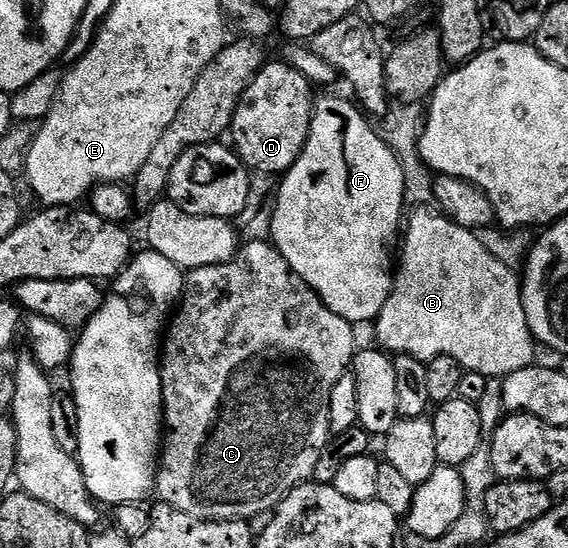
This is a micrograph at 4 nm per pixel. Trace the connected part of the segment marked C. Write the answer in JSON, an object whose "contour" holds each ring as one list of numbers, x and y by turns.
{"contour":[[261,240,242,243,237,255,227,263,192,269,185,281,184,293,168,321,159,353,163,443,157,465,156,499,200,520,252,521,253,516,272,513,283,502,283,498,291,494,291,490,312,481,315,466,319,466,319,458,331,439,331,390,335,382,339,382,339,378,350,371,359,348,357,336,353,332,356,332,354,325,339,318,339,314,327,310,325,303,313,293,307,282,303,282,303,278,299,278,299,274,295,274,295,270,291,270,287,258,283,258,283,254,272,243,264,244]]}

